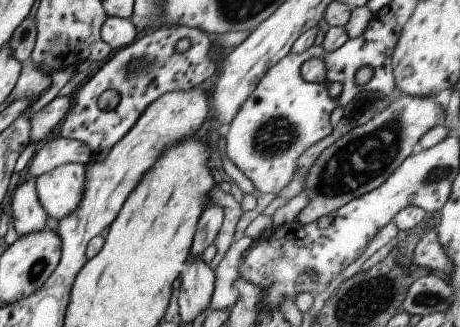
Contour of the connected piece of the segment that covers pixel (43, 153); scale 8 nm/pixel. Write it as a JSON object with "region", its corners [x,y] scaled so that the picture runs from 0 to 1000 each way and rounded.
{"region":[[[117,416],[96,437],[63,486],[61,523],[54,547],[78,547],[91,529],[117,517],[126,505],[143,498],[187,502],[198,489],[200,462],[170,425],[143,425],[135,416]]]}

